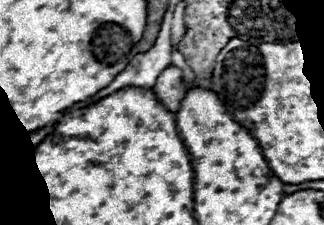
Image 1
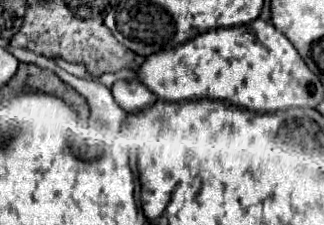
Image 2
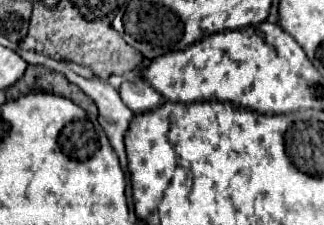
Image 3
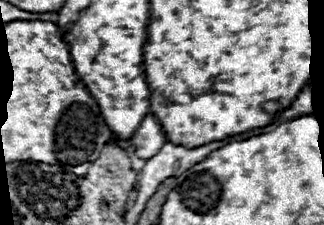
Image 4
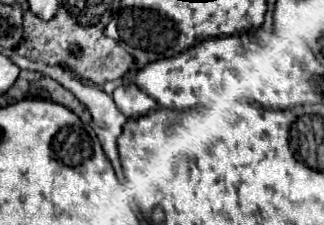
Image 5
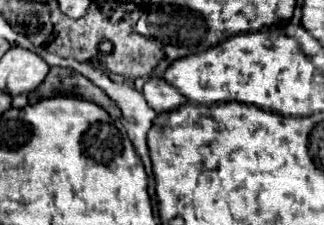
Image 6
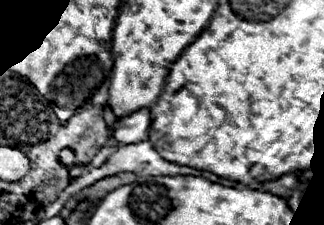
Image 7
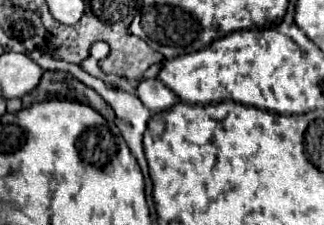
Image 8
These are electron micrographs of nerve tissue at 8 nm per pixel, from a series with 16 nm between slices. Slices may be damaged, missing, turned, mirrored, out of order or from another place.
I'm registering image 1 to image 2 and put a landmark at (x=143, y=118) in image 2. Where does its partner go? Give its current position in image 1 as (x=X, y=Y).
(x=154, y=105)

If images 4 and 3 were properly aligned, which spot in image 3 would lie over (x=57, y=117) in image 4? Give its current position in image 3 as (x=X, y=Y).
(x=172, y=8)

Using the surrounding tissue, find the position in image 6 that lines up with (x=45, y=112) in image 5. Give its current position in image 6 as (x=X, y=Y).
(x=76, y=108)

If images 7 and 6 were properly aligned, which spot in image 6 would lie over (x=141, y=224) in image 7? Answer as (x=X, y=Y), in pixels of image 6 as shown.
(x=77, y=145)

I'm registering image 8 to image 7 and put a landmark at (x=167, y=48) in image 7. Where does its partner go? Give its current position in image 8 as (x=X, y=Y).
(x=242, y=89)

